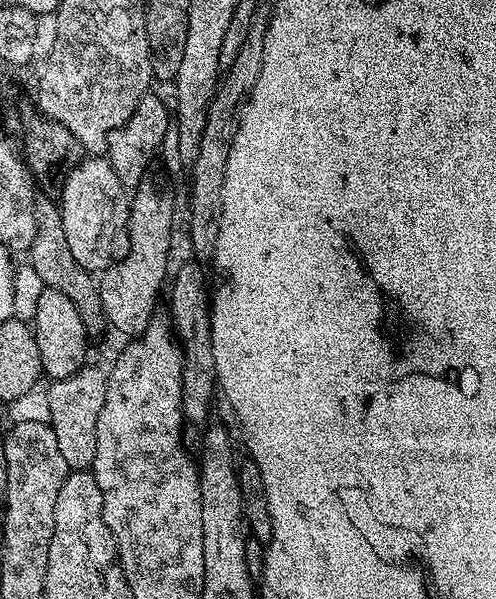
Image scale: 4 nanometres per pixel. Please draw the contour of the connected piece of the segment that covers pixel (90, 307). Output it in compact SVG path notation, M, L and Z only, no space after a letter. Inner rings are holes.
M46 196L36 197L33 217L37 219L37 236L33 236L33 244L29 251L31 266L42 285L49 290L56 290L73 300L73 308L77 308L77 316L81 316L81 324L85 324L88 339L95 340L103 333L108 333L107 317L101 308L99 283L92 271L81 268L77 260L73 260L73 252L69 252L69 243L65 240L65 224L61 224L61 212L58 205Z

